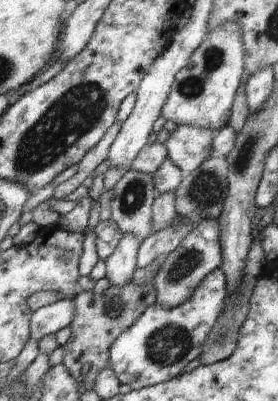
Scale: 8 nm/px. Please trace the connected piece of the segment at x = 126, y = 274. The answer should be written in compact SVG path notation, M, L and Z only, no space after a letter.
M124 235L114 255L106 261L106 279L112 283L112 287L126 287L132 283L134 271L138 269L140 247L142 243L138 237Z

